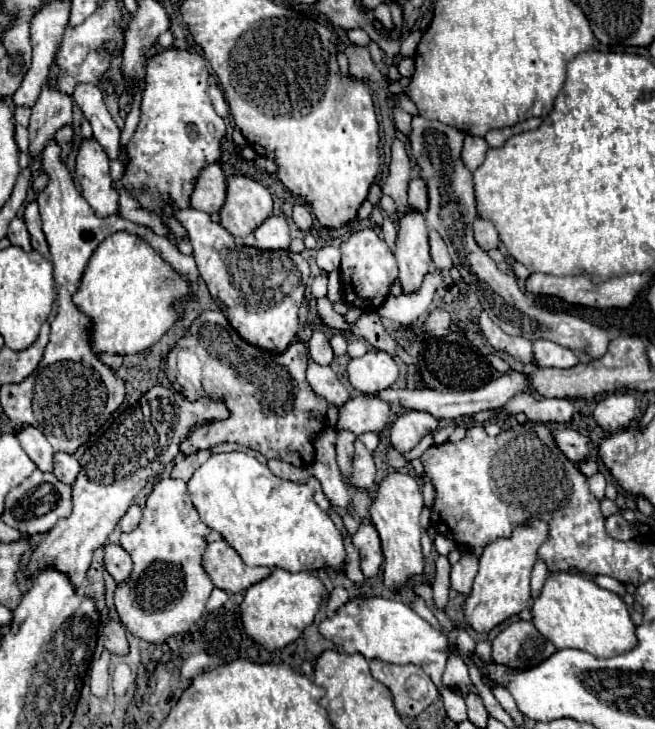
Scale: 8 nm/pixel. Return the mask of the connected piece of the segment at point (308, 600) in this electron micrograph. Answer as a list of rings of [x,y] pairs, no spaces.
[[[274,569],[270,577],[252,585],[246,591],[244,601],[240,603],[240,619],[242,619],[244,631],[250,639],[260,643],[268,651],[282,649],[288,643],[296,641],[302,635],[302,631],[308,625],[312,625],[314,615],[318,613],[322,595],[324,595],[324,585],[314,573],[310,571],[290,573],[286,569]]]

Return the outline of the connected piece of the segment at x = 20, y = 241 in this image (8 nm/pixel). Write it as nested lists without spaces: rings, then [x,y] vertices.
[[[14,217],[10,227],[8,227],[8,241],[16,247],[22,247],[24,251],[32,251],[32,245],[30,245],[30,233],[24,225],[24,221],[20,217]]]

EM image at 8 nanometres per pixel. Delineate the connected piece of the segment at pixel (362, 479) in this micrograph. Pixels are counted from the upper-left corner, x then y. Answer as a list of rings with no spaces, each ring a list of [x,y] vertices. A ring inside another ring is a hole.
[[[356,441],[354,461],[352,461],[352,475],[348,477],[348,483],[354,489],[366,491],[366,493],[376,491],[376,467],[374,467],[374,459],[372,459],[372,453],[360,441]]]

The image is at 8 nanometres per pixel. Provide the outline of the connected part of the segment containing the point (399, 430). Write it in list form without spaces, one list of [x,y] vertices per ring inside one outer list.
[[[406,411],[390,427],[390,445],[400,453],[408,453],[418,445],[418,441],[426,433],[432,433],[436,429],[438,419],[434,419],[430,413]]]

